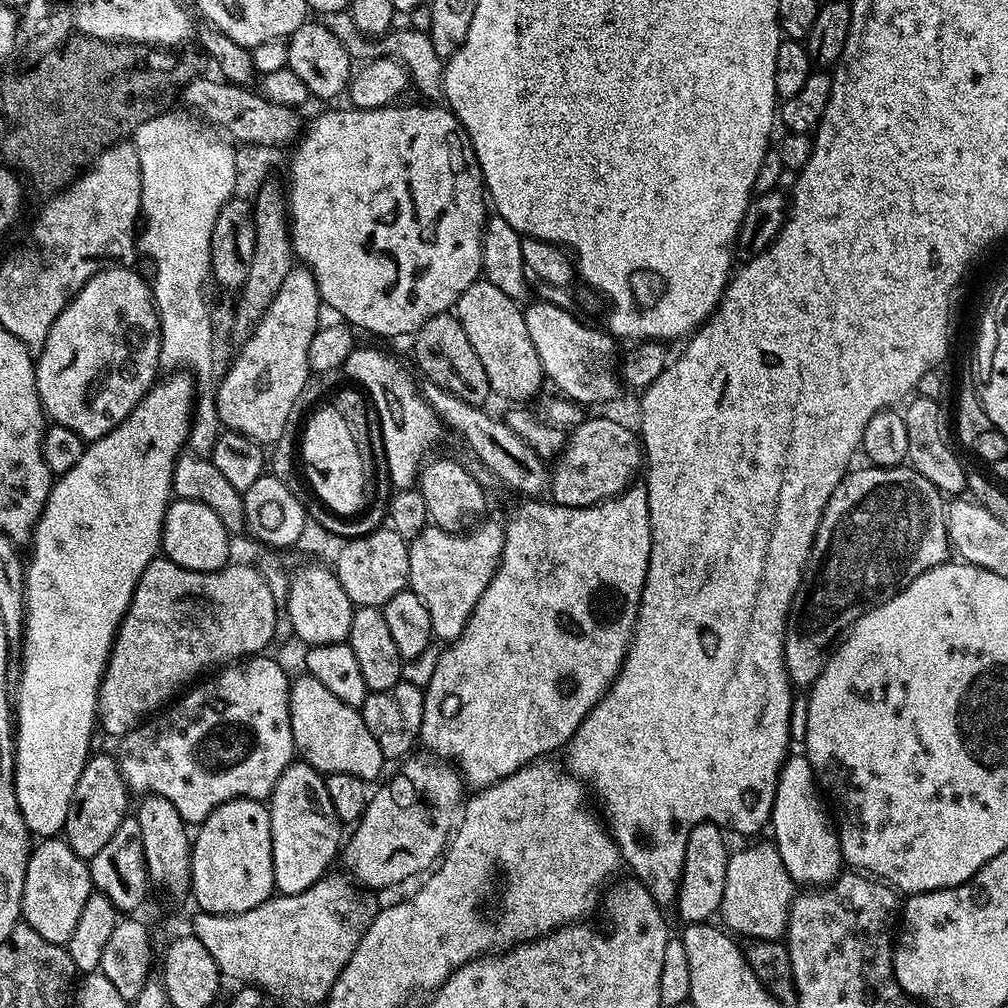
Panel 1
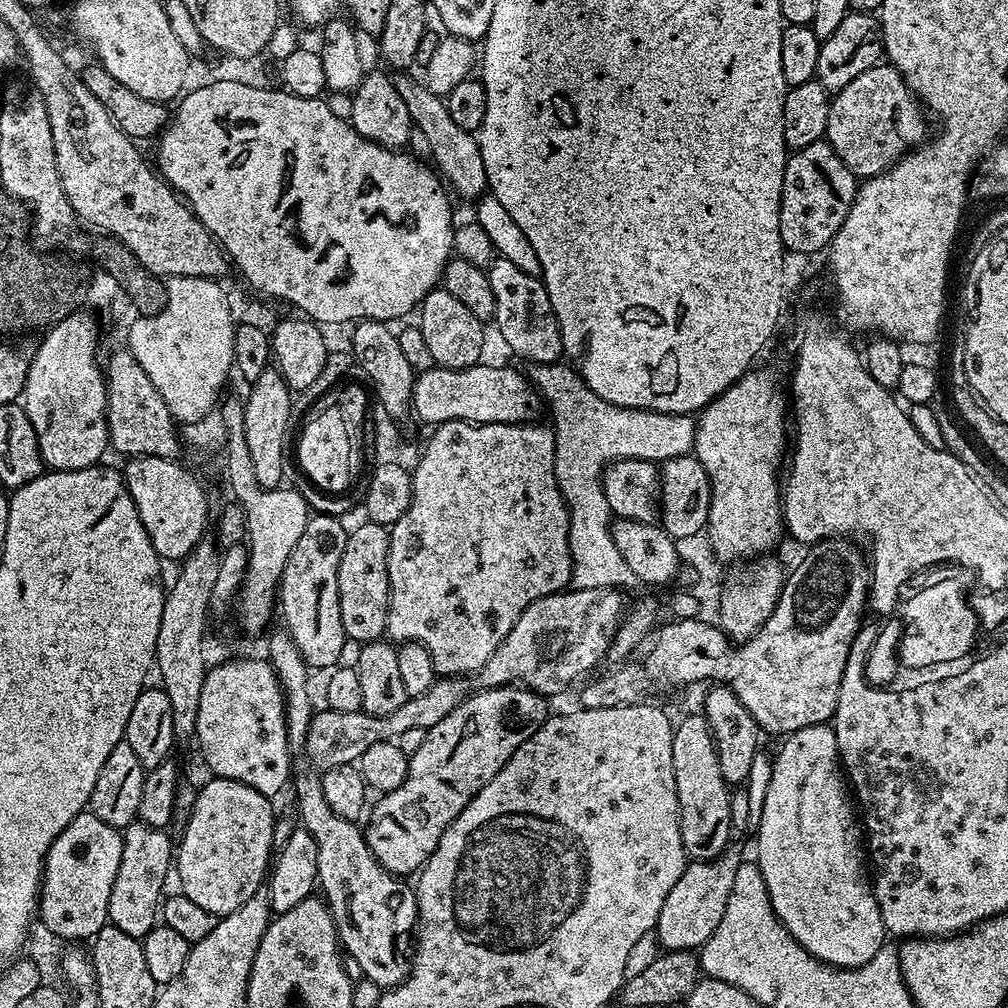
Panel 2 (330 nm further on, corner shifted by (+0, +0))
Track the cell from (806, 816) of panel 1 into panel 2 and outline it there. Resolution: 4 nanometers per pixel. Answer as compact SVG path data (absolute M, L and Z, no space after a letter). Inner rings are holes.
M823 723L815 724L814 726L806 726L802 730L791 733L785 740L788 741L781 746L780 753L778 753L777 756L775 754L772 760L770 784L766 789L765 801L762 807L761 824L758 829L758 835L760 835L760 837L756 840L756 852L760 855L760 857L758 857L758 863L762 870L762 878L766 878L766 890L770 894L770 902L774 906L778 918L784 923L788 933L790 933L809 954L817 956L818 959L823 960L825 964L830 964L837 968L855 970L863 966L866 962L870 962L870 958L874 958L876 951L885 943L884 939L886 939L886 933L884 931L884 923L882 922L882 914L878 910L876 896L872 893L872 885L865 872L866 852L862 847L862 832L858 827L858 816L854 811L853 801L846 791L845 781L842 779L841 773L837 771L838 757L836 754L836 739L834 738L831 727L829 727L827 723Z

